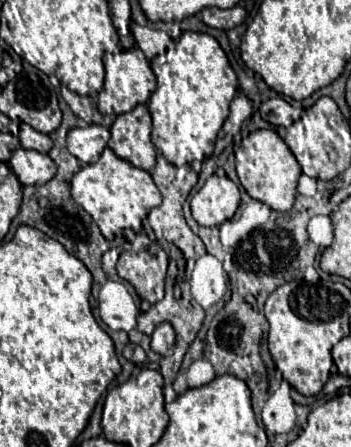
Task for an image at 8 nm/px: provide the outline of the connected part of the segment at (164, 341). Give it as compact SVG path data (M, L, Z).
M170 322L158 324L150 338L152 338L152 350L162 354L162 356L170 354L174 348L174 342L176 342L176 334L174 334L174 328Z

